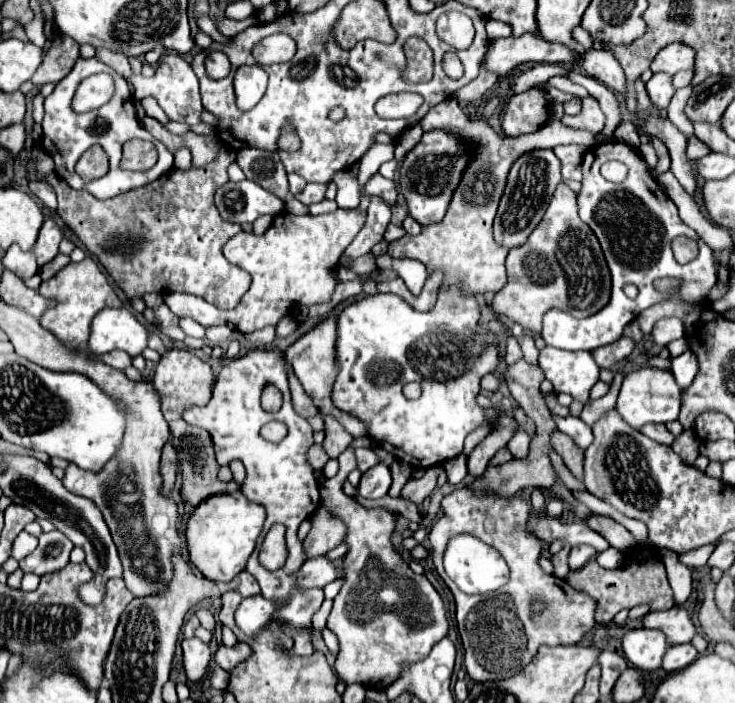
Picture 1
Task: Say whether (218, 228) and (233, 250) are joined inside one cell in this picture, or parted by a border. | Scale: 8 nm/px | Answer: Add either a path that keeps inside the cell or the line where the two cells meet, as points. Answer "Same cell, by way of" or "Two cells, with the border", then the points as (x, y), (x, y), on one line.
Two cells, with the border (238, 305), (239, 300), (250, 288), (251, 275), (247, 271), (240, 269), (240, 267), (232, 265), (224, 257), (223, 248), (244, 227)

